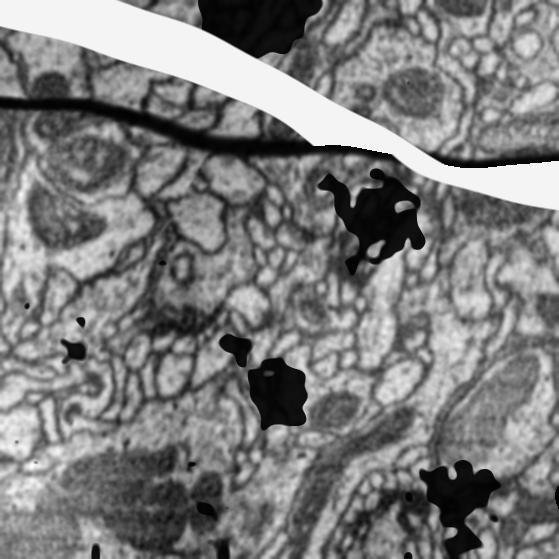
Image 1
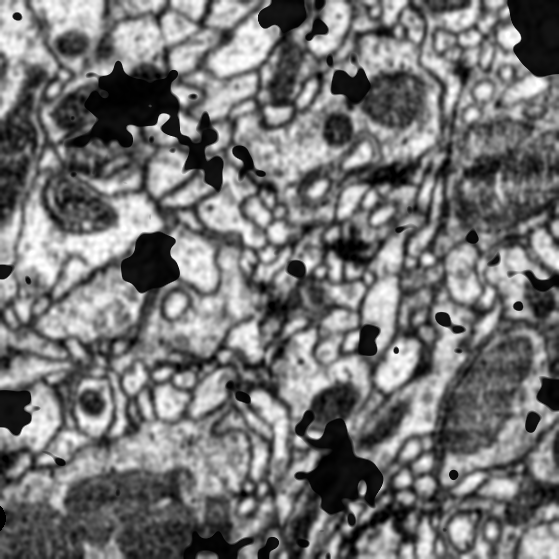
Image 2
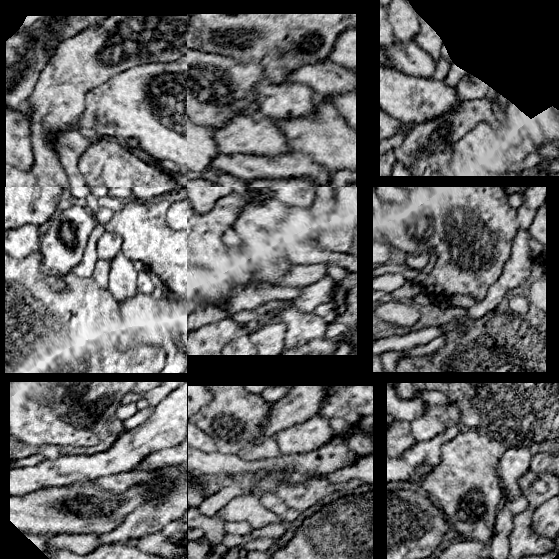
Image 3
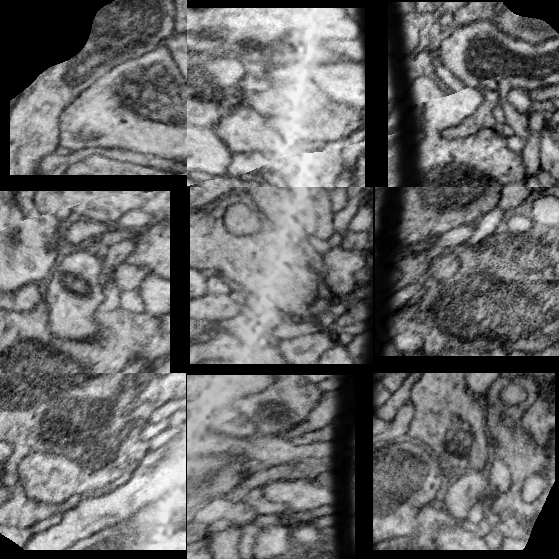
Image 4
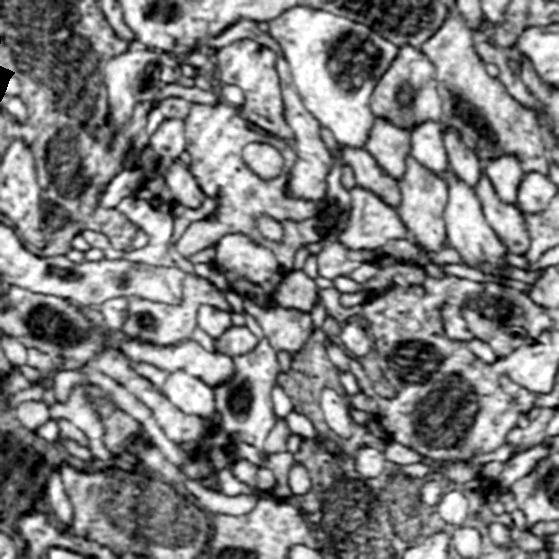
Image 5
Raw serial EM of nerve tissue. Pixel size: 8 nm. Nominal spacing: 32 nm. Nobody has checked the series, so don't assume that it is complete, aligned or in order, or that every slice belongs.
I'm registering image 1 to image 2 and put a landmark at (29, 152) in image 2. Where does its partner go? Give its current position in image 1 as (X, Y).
(11, 166)

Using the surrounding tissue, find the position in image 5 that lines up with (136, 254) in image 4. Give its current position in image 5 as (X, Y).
(197, 105)

